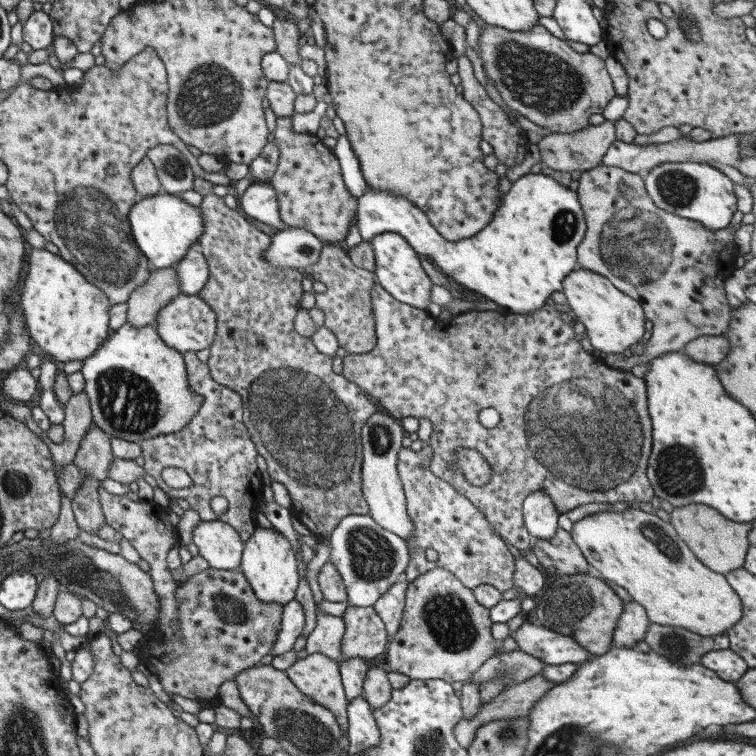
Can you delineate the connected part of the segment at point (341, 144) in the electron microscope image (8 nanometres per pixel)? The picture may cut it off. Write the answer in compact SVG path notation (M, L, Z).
M340 135L332 152L339 160L346 188L356 198L360 198L367 191L368 186L349 138L346 135Z

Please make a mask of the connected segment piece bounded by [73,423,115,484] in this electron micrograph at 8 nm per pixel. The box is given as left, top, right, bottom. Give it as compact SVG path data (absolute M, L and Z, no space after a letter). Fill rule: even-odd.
M94 425L88 429L80 443L75 460L76 467L81 473L104 483L108 479L108 471L115 457L111 450L111 438L102 429Z

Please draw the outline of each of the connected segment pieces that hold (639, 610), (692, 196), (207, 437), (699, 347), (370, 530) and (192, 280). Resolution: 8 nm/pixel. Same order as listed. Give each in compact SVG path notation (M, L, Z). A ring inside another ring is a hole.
M636 601L625 603L624 610L613 632L613 644L618 648L635 648L636 642L645 638L651 625L645 608Z
M694 161L665 162L643 176L647 193L658 208L702 223L708 230L726 228L737 211L734 183L716 164Z
M184 352L183 359L189 387L193 394L200 397L199 407L181 431L158 435L139 443L144 458L143 468L147 478L166 495L186 500L190 510L199 514L201 522L224 522L238 531L245 542L257 530L257 514L264 503L264 484L256 463L259 454L243 421L243 399L230 387L214 382L209 366L201 362L195 352ZM170 467L184 470L193 484L180 490L170 488L160 476L164 468ZM216 496L228 500L228 510L220 517L214 514L210 506L210 501Z
M704 335L691 340L682 350L692 360L715 366L728 356L730 343L724 335Z
M369 515L342 518L329 538L330 560L340 571L348 594L347 602L356 607L372 607L405 575L410 555L407 542L392 531L384 530Z
M192 249L173 268L181 282L181 292L186 295L197 295L209 279L210 267L206 257Z

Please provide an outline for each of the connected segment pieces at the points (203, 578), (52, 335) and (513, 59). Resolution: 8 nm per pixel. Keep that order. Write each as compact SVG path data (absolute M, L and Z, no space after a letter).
M208 567L202 572L190 577L187 582L179 583L176 588L179 604L180 628L182 640L165 640L160 636L157 644L151 644L150 638L142 640L138 646L140 662L154 665L158 678L167 693L179 694L190 700L197 698L215 698L219 696L219 686L225 680L235 680L235 676L247 668L258 665L261 658L271 654L271 649L281 631L283 604L262 602L254 596L248 580L238 569L222 570Z
M46 249L30 251L28 273L24 280L20 304L24 309L26 328L33 342L36 342L46 354L50 354L51 358L63 368L66 368L71 360L84 361L90 358L108 338L109 310L112 304L106 293L78 272L73 264Z
M486 24L480 27L478 46L481 49L483 69L496 85L504 103L530 122L547 128L550 133L573 134L590 125L592 114L603 114L606 105L616 97L613 80L605 61L590 51L578 53L567 42L552 36L544 26L530 28L528 32L510 30Z

